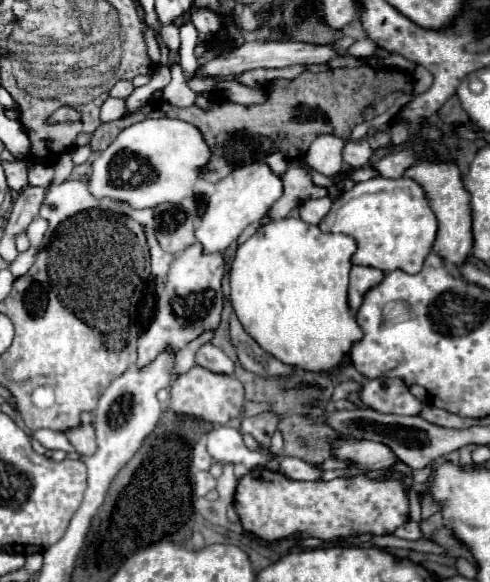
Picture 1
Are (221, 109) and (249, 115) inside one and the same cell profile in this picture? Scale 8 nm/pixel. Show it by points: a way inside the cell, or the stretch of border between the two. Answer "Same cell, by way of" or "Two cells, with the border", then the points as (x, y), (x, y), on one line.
Same cell, by way of (235, 116)

